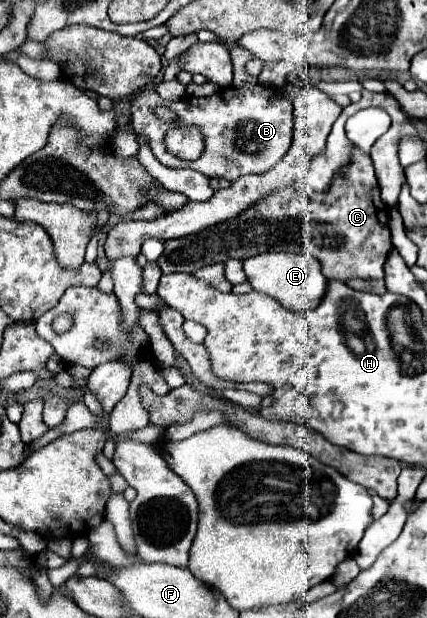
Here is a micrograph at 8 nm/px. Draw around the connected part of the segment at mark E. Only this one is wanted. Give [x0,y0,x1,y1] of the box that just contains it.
[245,253,327,313]

